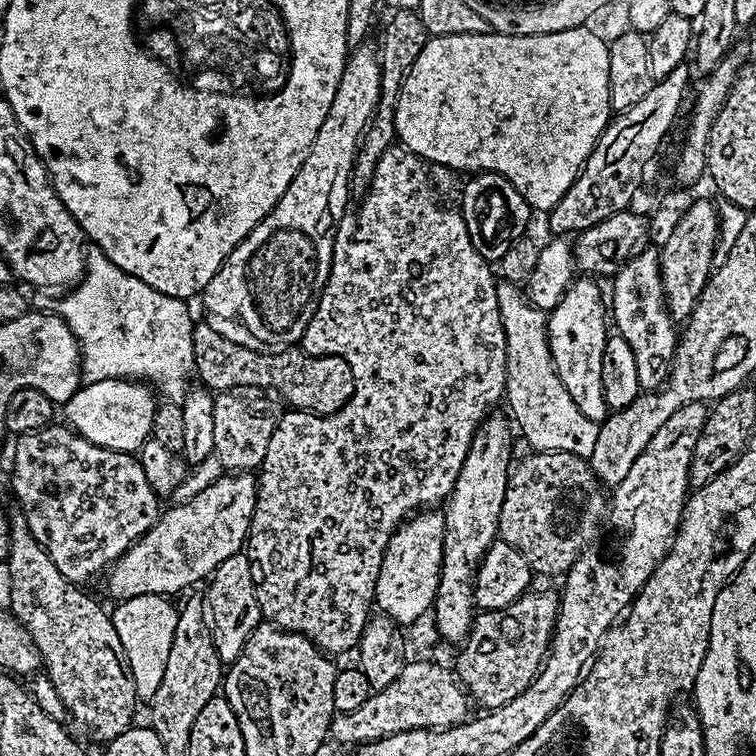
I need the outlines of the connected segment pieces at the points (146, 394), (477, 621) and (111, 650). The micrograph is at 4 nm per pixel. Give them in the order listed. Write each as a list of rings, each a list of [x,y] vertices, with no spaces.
[[[130,378],[102,379],[81,385],[62,406],[63,419],[87,441],[104,449],[137,453],[152,431],[154,410],[158,400],[142,384]]]
[[[536,591],[525,592],[505,608],[477,611],[472,627],[459,645],[454,671],[464,691],[475,703],[477,700],[481,704],[481,709],[500,708],[510,702],[510,698],[518,698],[544,665],[548,645],[552,643],[560,598],[555,591]]]
[[[16,506],[8,512],[9,552],[6,559],[10,574],[10,611],[18,622],[32,636],[34,646],[40,655],[43,671],[54,682],[58,698],[68,708],[69,717],[88,728],[93,728],[104,742],[120,736],[127,728],[133,727],[132,715],[136,712],[138,697],[134,674],[128,665],[128,655],[116,633],[113,617],[96,600],[91,600],[83,591],[60,573],[58,566],[46,554],[46,550],[34,538],[26,522],[26,514]]]

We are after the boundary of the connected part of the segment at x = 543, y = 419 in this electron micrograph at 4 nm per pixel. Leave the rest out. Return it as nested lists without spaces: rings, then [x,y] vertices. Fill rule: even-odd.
[[[501,279],[496,285],[496,293],[506,334],[508,377],[504,391],[506,404],[508,400],[507,411],[515,427],[518,432],[520,427],[521,434],[533,444],[533,449],[542,452],[569,452],[590,458],[594,454],[594,442],[598,442],[598,424],[586,418],[578,406],[574,406],[574,398],[566,394],[566,386],[562,386],[558,378],[548,349],[550,325],[544,321],[547,320],[546,313],[529,302],[519,284]]]

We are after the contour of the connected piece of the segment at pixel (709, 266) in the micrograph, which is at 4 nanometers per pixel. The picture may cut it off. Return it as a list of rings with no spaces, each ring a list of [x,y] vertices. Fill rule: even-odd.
[[[693,199],[692,205],[685,216],[674,227],[674,232],[659,249],[660,273],[664,283],[664,298],[668,302],[668,312],[673,321],[687,321],[694,310],[708,277],[714,271],[717,259],[716,245],[720,235],[720,217],[717,205],[708,200]],[[713,259],[713,260],[712,260]]]

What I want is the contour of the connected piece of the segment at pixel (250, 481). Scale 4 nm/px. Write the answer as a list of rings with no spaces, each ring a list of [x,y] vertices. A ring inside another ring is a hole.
[[[251,471],[221,474],[214,482],[210,482],[210,486],[206,486],[206,490],[194,494],[186,501],[176,502],[169,512],[167,509],[157,519],[154,527],[135,540],[107,569],[108,592],[113,596],[113,601],[129,600],[135,596],[168,598],[173,595],[171,592],[180,592],[199,580],[207,581],[219,564],[245,547],[256,505],[257,487],[257,477]]]

